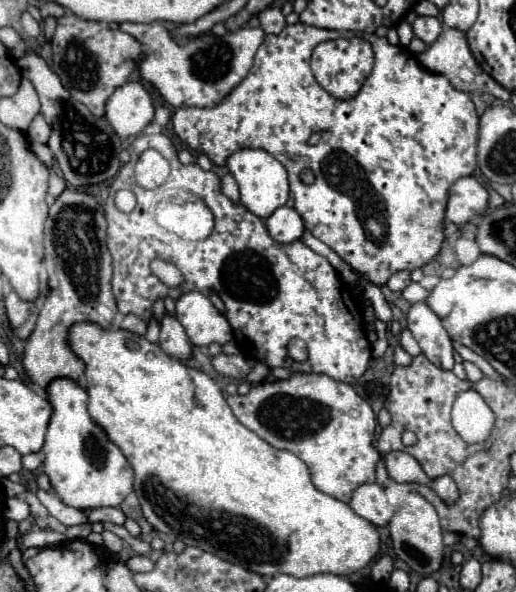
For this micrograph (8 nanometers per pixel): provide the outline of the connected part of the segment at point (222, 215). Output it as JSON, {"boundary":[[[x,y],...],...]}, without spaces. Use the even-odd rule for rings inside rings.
{"boundary":[[[140,134],[134,138],[128,150],[130,162],[120,168],[110,190],[128,188],[136,194],[138,204],[130,214],[124,214],[114,206],[112,194],[110,214],[106,214],[106,242],[114,258],[112,294],[116,298],[118,312],[136,314],[144,322],[148,322],[152,318],[152,304],[156,300],[176,300],[192,290],[202,294],[216,292],[226,304],[228,322],[236,332],[234,340],[244,356],[264,362],[270,368],[282,366],[292,372],[326,374],[338,382],[358,382],[366,372],[370,360],[370,342],[366,338],[362,314],[330,262],[320,254],[308,250],[308,246],[298,240],[290,242],[288,246],[274,242],[262,218],[256,218],[256,214],[246,210],[242,202],[230,202],[230,198],[222,194],[218,174],[214,174],[212,170],[204,172],[198,164],[182,164],[168,136]],[[148,148],[158,150],[172,166],[170,178],[164,188],[186,188],[200,196],[214,212],[216,226],[206,240],[184,242],[152,220],[156,190],[144,190],[134,180],[134,164],[138,156]],[[154,258],[176,264],[178,270],[182,270],[186,282],[178,288],[168,288],[166,284],[162,284],[150,270],[150,262]],[[290,338],[302,338],[308,344],[306,362],[294,362],[288,356],[286,344]]]}

